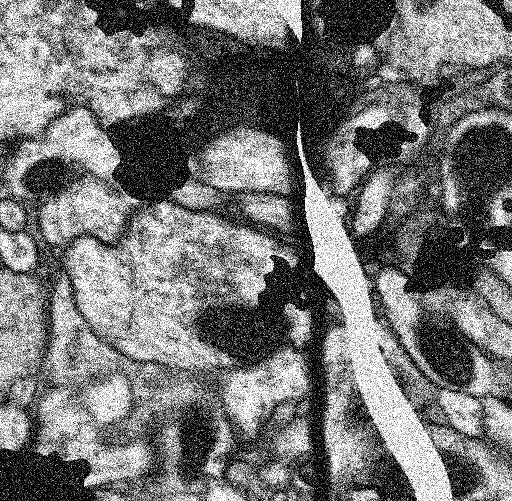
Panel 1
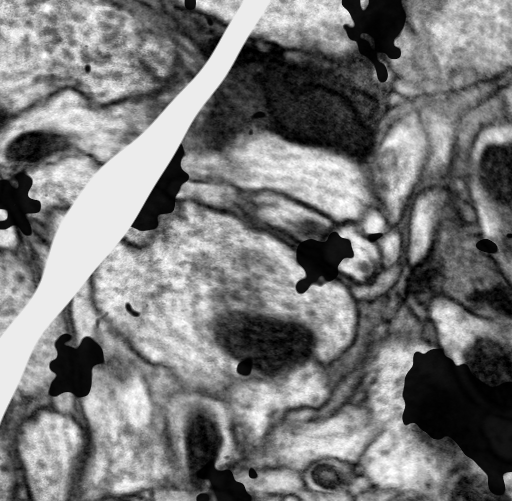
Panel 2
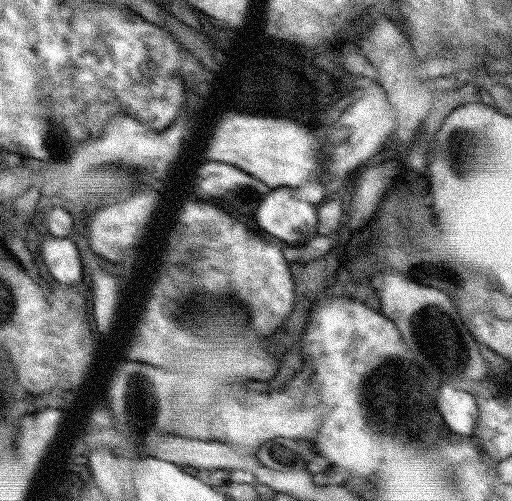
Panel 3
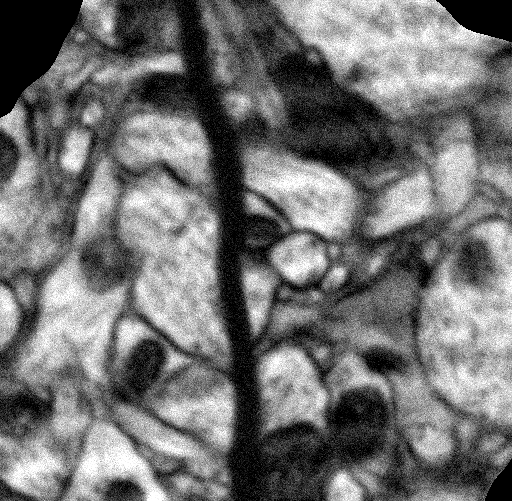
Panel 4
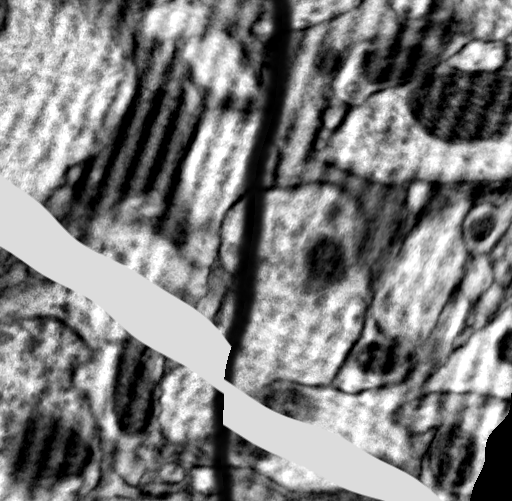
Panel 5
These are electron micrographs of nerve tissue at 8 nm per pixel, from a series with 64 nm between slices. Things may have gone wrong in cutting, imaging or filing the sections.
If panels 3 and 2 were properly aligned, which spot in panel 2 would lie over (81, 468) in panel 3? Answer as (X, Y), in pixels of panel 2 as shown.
(142, 500)

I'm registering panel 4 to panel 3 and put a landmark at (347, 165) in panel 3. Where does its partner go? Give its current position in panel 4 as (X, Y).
(370, 234)

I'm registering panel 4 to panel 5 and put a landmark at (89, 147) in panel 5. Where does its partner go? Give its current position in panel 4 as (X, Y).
(340, 73)

